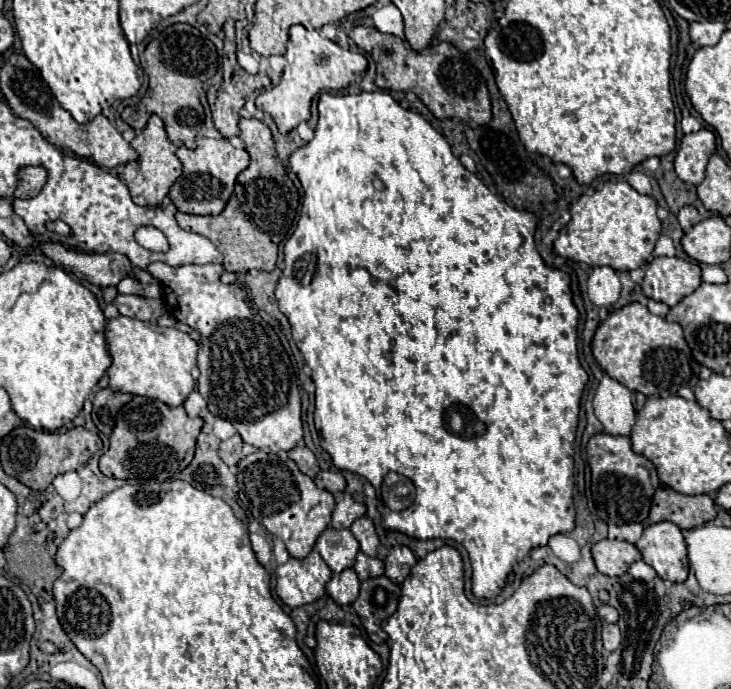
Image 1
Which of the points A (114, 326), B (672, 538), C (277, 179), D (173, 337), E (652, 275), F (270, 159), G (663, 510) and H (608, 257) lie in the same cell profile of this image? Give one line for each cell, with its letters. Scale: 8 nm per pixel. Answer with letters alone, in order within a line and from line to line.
A D
B
C F
E
G
H

